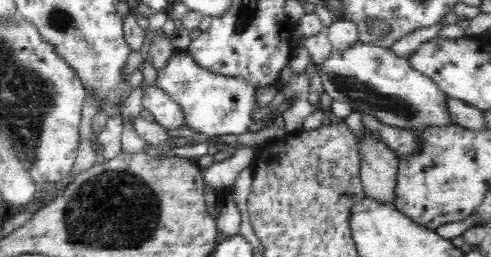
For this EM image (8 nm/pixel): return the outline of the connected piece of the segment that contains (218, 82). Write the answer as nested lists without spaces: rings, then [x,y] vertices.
[[[174,49],[167,63],[161,69],[157,69],[153,84],[178,104],[184,113],[186,125],[197,133],[203,133],[206,137],[238,136],[249,132],[249,127],[255,123],[252,118],[253,111],[260,108],[256,98],[259,87],[254,87],[242,77],[219,75],[197,65],[188,49]]]

